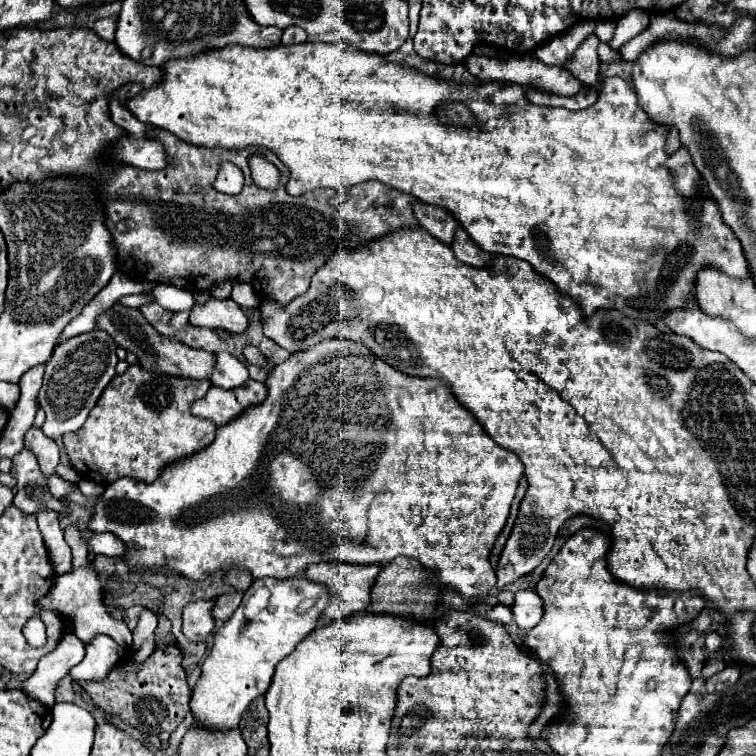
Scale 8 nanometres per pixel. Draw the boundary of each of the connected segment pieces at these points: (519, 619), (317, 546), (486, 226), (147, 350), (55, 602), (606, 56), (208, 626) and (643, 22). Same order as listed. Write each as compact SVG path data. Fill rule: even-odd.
M533 589L517 591L511 611L513 611L515 623L519 625L519 629L531 629L539 623L543 615L543 601Z
M325 339L311 351L299 351L291 355L285 363L271 369L265 381L269 395L263 405L257 409L245 411L245 415L237 417L233 423L219 427L215 443L209 449L201 451L197 457L189 457L177 461L163 469L157 481L141 483L129 477L119 479L105 487L105 493L97 499L95 513L89 521L89 529L93 533L113 531L119 539L127 543L127 553L123 559L133 569L165 569L167 573L185 575L189 579L205 579L217 569L229 567L247 567L255 579L273 577L273 579L291 579L301 577L305 567L311 563L323 561L345 561L349 565L385 565L387 559L395 559L399 555L417 559L427 571L433 573L437 585L447 585L455 589L461 597L485 597L495 587L495 569L489 563L491 549L495 539L505 527L509 517L511 501L515 497L517 485L525 467L521 459L503 447L499 447L489 435L479 427L479 423L465 411L457 399L453 399L449 385L437 379L417 379L409 375L401 375L393 371L387 363L377 361L375 355L361 343L349 343L345 339Z
M301 43L301 45L289 45L289 47L287 47L287 45L279 45L279 47L271 47L271 49L251 49L251 47L233 45L233 47L227 47L227 49L221 49L221 51L211 51L211 53L205 53L205 55L197 55L197 57L193 57L193 59L169 61L169 63L163 65L163 69L165 69L165 77L163 77L163 83L161 83L161 85L151 87L151 89L143 89L139 95L135 95L135 97L129 101L129 109L133 109L133 115L139 117L139 121L143 121L143 123L147 123L147 125L153 125L153 127L167 129L167 131L171 131L175 137L179 137L181 141L187 141L187 143L191 143L191 145L201 145L201 147L225 147L225 149L243 149L243 147L249 147L249 145L267 147L267 149L275 151L275 153L279 155L279 159L281 159L281 161L289 167L289 171L291 171L291 179L289 179L289 183L285 185L285 189L287 189L289 195L303 195L303 193L313 191L313 189L319 189L319 187L331 187L331 189L337 189L337 191L345 191L345 189L349 189L349 187L353 187L353 185L359 185L359 183L363 183L363 181L377 179L377 181L381 181L381 183L385 183L385 185L389 185L389 187L393 187L393 189L399 189L399 191L403 191L403 193L409 193L409 195L417 197L417 199L423 201L423 203L449 209L449 211L453 213L453 217L467 229L467 233L471 235L471 239L473 239L481 249L485 249L485 251L489 251L489 253L493 253L493 255L513 255L513 257L517 257L517 259L529 261L529 263L533 265L533 269L535 269L537 273L545 275L547 279L551 279L551 281L557 285L557 289L559 289L561 293L565 293L565 295L569 295L571 299L575 299L577 305L581 307L581 311L583 311L585 315L589 315L589 317L595 315L599 309L617 309L617 311L621 311L625 317L629 317L629 319L633 319L633 321L655 323L655 319L665 319L665 317L669 315L669 311L673 311L673 309L685 309L685 307L689 307L689 305L695 301L697 273L699 273L701 269L705 269L705 267L715 267L715 269L719 269L721 273L731 275L731 277L735 277L735 279L745 279L745 277L747 277L747 263L745 263L745 257L743 257L743 251L741 251L741 243L737 243L737 237L733 235L733 231L723 223L721 211L719 211L717 203L715 203L711 197L701 199L701 205L697 207L697 215L693 215L693 209L691 209L693 199L697 199L697 203L699 203L699 197L705 197L705 193L703 193L703 179L701 179L701 175L699 175L699 171L697 171L697 167L695 167L695 163L693 163L693 157L691 157L689 149L681 145L675 155L673 155L673 153L669 155L669 153L665 151L671 125L663 125L663 123L651 121L651 119L641 111L641 107L639 107L639 103L637 103L635 91L633 91L621 77L603 77L603 83L601 83L601 89L599 89L601 95L597 97L597 101L595 101L591 107L587 107L587 109L569 111L569 109L563 109L563 107L539 107L539 105L529 105L529 103L525 101L525 97L523 97L521 85L515 85L515 83L511 83L511 85L499 85L499 87L497 87L495 81L489 81L489 83L483 83L481 87L471 87L471 85L457 83L457 81L427 77L427 75L417 73L417 71L413 71L413 69L399 67L397 63L389 63L389 61L385 61L383 55L357 51L355 47L345 47L343 43ZM473 97L491 97L495 103L515 103L515 105L519 105L521 109L519 109L519 111L511 111L511 113L507 113L507 115L499 115L497 119L489 119L487 123L479 123L479 125L475 125L475 127L471 127L471 129L453 127L453 125L447 127L447 125L443 125L443 123L435 117L435 107L437 107L439 103L445 103L445 101L463 101L463 103L467 103L467 101L471 101Z
M115 303L109 311L105 311L105 315L101 315L101 319L97 321L97 327L107 331L117 341L119 347L123 347L125 351L131 351L133 355L137 355L141 367L147 369L147 371L211 383L211 373L215 369L215 355L209 353L209 351L191 349L191 347L187 347L183 343L177 343L177 341L163 339L153 329L153 325L143 317L143 313L139 309L129 309L129 307L123 307L123 305Z
M93 563L83 565L83 567L73 567L71 571L59 575L47 597L43 597L39 601L41 607L49 607L49 609L57 609L59 613L63 613L65 617L69 617L75 623L75 633L77 639L81 639L83 643L89 643L95 635L99 633L109 633L123 649L129 649L133 635L131 629L125 623L117 623L109 617L107 607L105 607L105 599L103 599L103 583L101 583L101 575L95 569Z
M601 43L601 45L599 45L599 61L601 61L601 63L623 61L619 55L621 55L621 53L619 53L619 51L613 51L613 49L611 49L607 43Z
M213 599L211 601L195 601L189 603L183 609L183 635L193 641L205 641L207 635L213 629L213 617L209 615L209 607L213 607Z
M633 9L629 11L627 15L623 15L619 21L617 21L617 29L615 29L615 35L611 39L611 47L613 49L619 49L625 41L633 39L637 33L641 33L645 27L649 25L649 13L641 13L639 9Z

